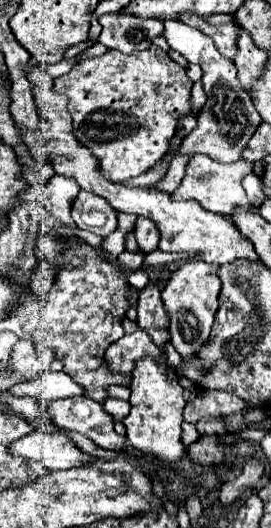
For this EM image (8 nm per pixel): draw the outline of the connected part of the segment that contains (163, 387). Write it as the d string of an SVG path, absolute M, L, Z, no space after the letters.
M143 357L137 361L137 367L133 369L133 381L131 381L131 413L123 419L127 427L127 439L129 443L147 453L157 457L159 461L165 461L169 465L179 463L185 455L185 445L181 443L181 425L183 425L183 387L179 385L177 373L163 367L151 357Z

